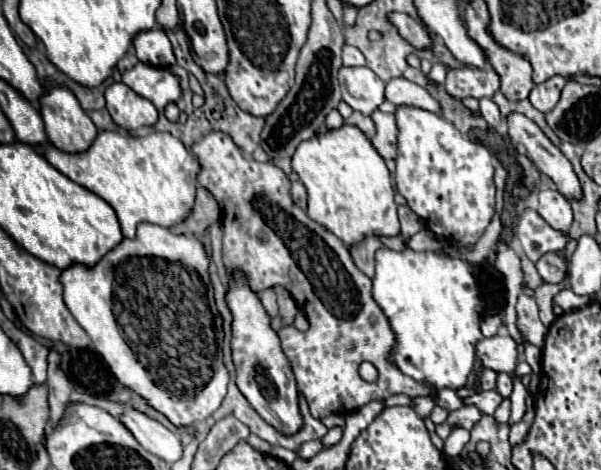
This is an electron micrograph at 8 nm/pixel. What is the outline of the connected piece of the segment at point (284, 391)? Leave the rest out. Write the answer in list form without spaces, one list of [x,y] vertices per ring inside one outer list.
[[[235,273],[233,277],[229,277],[229,285],[231,285],[231,289],[227,293],[227,305],[229,305],[231,313],[233,313],[233,341],[231,341],[231,349],[233,349],[233,363],[235,363],[235,369],[237,369],[237,387],[247,397],[251,407],[263,417],[263,421],[267,421],[271,427],[275,427],[281,435],[295,435],[303,427],[303,415],[299,411],[299,393],[297,393],[297,385],[295,385],[295,377],[293,377],[289,359],[281,351],[279,337],[271,329],[269,315],[265,313],[259,297],[245,283],[245,275],[243,273]]]

